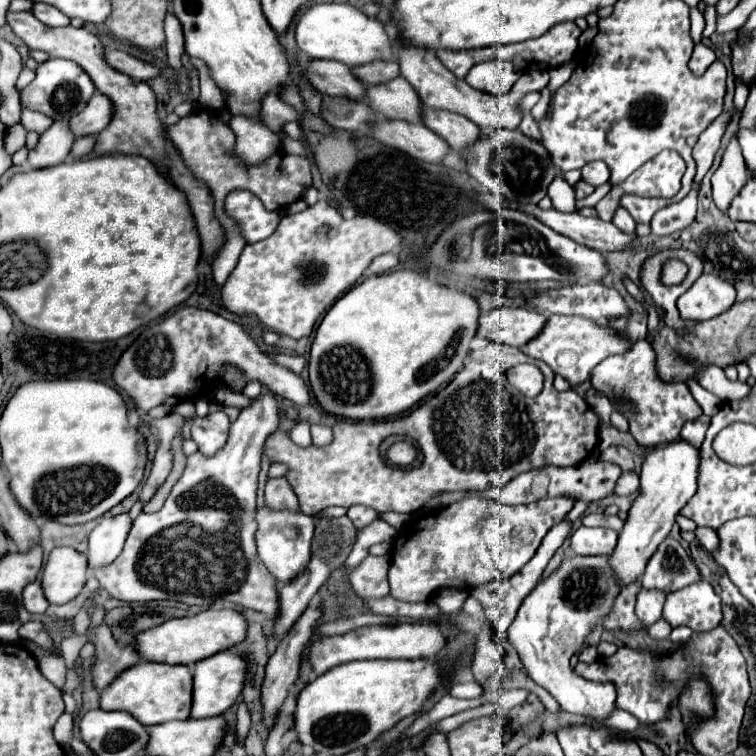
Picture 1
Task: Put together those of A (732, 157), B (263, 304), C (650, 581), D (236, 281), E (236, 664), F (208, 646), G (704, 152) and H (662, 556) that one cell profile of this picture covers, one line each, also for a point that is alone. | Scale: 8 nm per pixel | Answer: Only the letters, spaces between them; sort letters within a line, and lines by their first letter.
A
B D
C H
E
F
G

